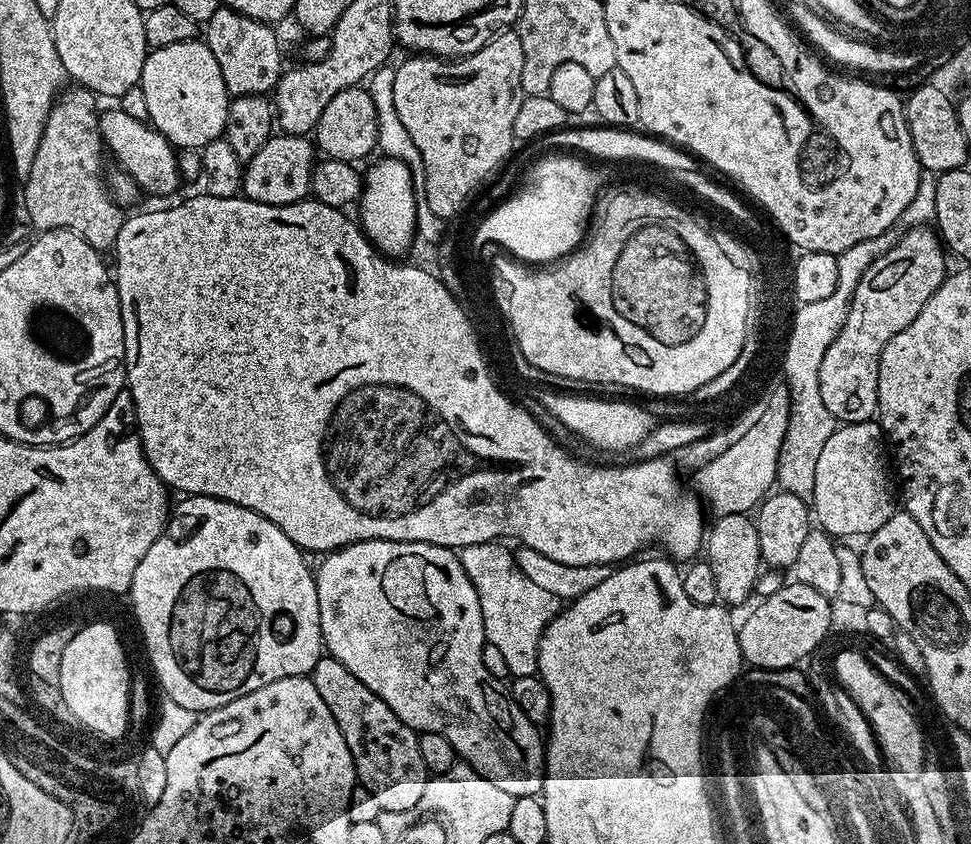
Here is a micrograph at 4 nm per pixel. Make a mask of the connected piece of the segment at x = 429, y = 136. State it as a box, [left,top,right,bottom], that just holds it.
[391,30,524,222]

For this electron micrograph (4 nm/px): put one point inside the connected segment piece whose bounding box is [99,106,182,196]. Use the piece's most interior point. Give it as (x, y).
(145, 154)

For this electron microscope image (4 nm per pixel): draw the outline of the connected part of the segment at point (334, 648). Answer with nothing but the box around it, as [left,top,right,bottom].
[315,540,545,797]

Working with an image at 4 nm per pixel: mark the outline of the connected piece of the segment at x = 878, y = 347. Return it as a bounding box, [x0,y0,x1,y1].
[820,226,946,424]

